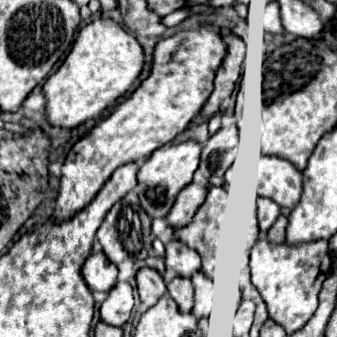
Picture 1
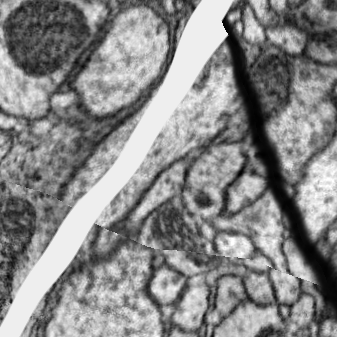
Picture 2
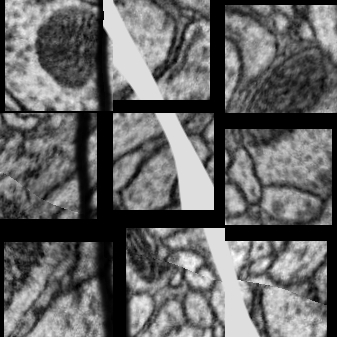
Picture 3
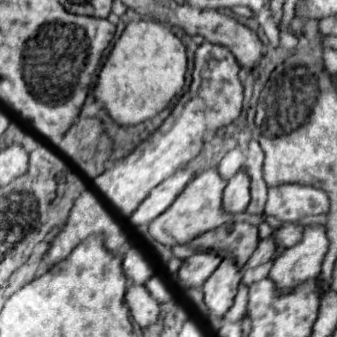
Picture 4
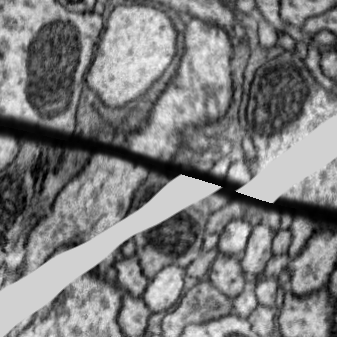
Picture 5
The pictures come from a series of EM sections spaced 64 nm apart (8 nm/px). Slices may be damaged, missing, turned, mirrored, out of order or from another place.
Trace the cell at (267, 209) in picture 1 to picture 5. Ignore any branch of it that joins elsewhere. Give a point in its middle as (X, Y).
(281, 242)

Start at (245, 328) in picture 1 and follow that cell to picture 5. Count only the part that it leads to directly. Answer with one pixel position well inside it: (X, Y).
(264, 321)

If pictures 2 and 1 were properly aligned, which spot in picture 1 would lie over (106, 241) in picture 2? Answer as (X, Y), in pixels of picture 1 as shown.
(52, 221)

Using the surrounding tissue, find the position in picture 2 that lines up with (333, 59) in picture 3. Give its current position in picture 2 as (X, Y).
(289, 60)

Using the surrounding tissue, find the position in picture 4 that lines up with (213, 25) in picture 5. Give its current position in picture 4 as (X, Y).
(223, 45)

